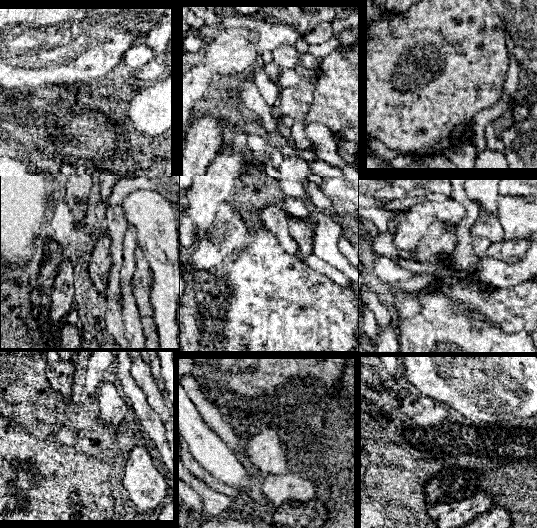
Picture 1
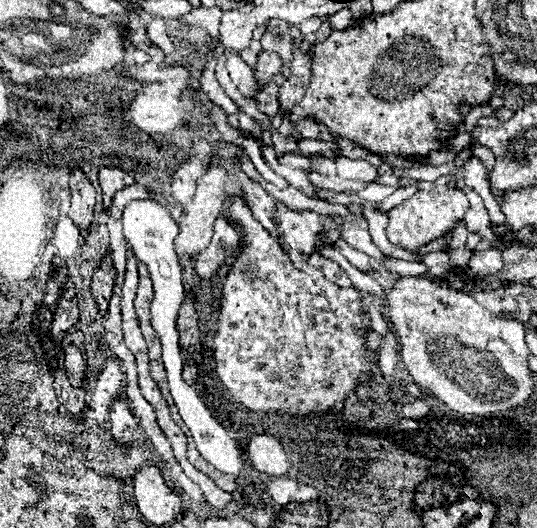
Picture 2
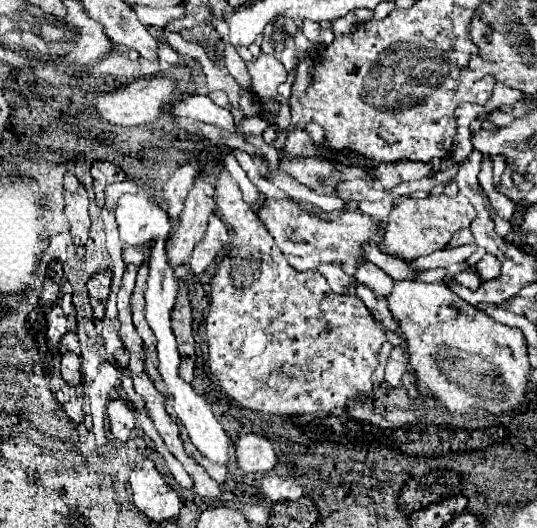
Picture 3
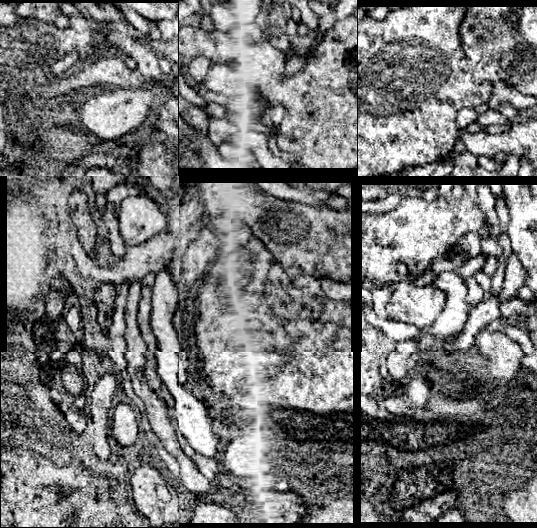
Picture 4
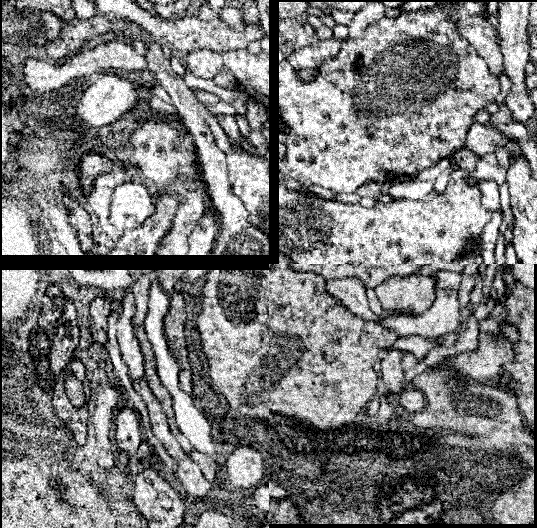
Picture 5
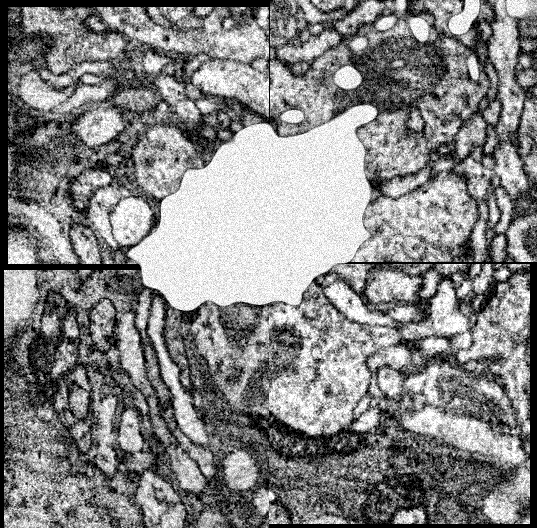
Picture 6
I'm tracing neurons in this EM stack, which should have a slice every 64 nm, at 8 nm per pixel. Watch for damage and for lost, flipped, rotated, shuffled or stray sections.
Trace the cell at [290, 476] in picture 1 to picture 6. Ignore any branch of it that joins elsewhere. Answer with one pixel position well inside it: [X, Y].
[264, 502]

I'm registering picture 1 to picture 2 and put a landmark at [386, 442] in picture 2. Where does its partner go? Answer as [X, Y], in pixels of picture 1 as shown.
[384, 441]

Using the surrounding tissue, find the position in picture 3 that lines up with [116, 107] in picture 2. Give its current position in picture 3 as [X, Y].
[112, 101]

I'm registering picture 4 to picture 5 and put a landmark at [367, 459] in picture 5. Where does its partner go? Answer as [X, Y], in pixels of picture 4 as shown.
[373, 453]

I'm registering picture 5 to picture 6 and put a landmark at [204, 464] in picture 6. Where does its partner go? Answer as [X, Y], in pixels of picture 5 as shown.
[203, 465]

